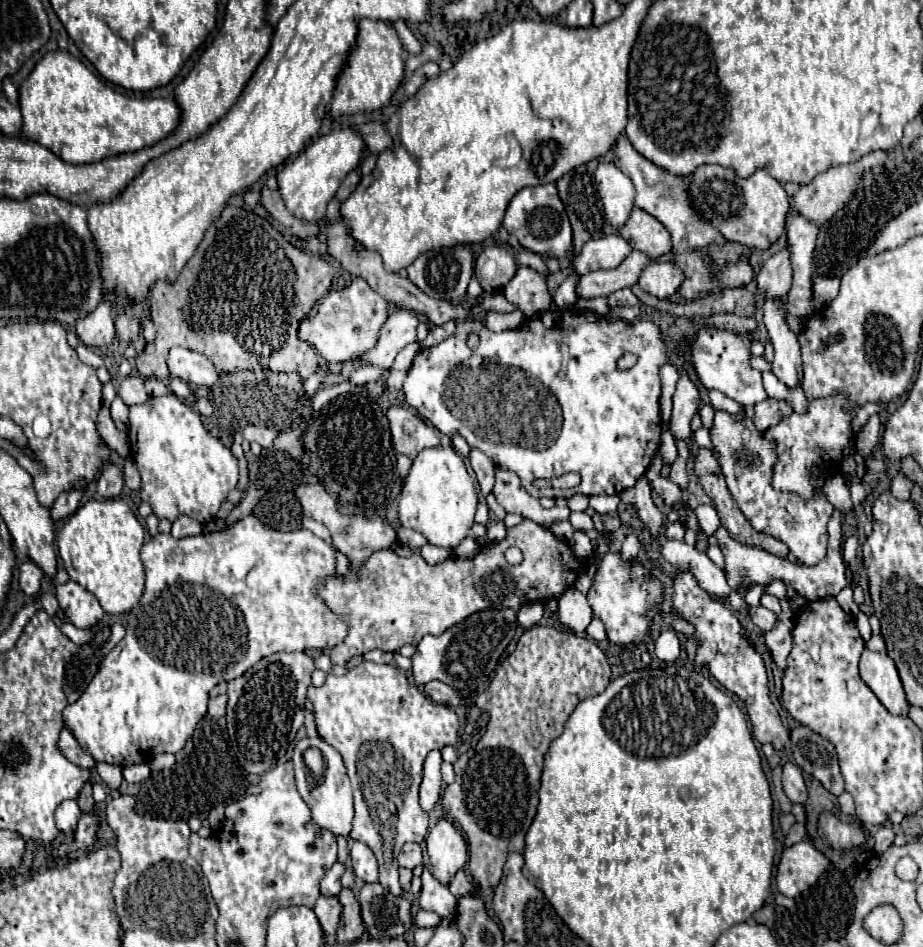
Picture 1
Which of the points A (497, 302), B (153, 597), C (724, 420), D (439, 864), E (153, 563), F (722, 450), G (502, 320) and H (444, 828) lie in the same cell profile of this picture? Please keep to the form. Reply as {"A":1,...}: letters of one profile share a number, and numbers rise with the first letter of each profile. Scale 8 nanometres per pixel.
{"A":1,"B":2,"C":3,"D":4,"E":2,"F":3,"G":5,"H":4}

